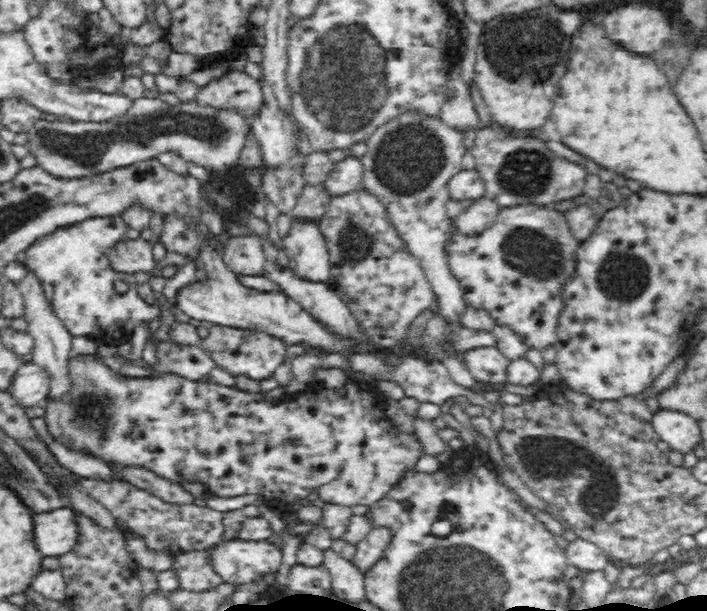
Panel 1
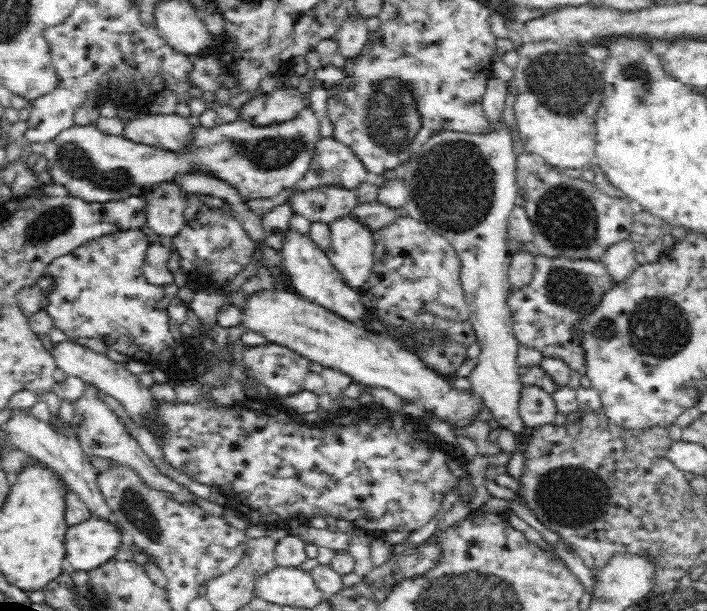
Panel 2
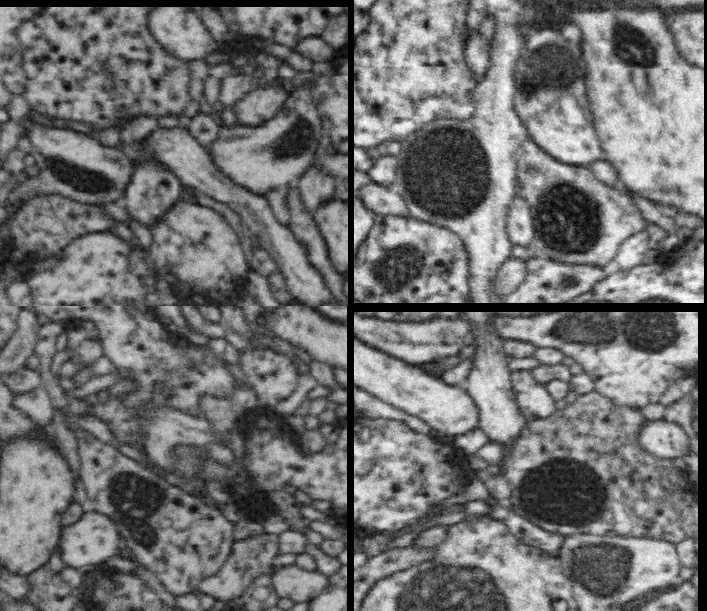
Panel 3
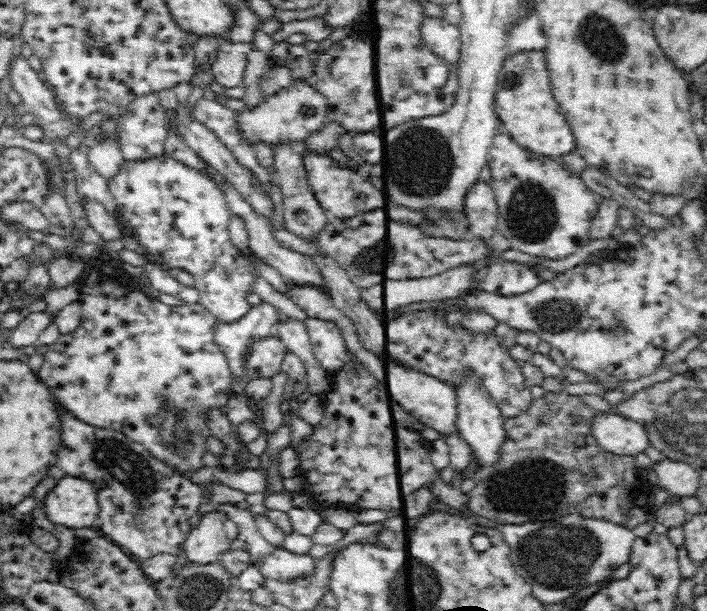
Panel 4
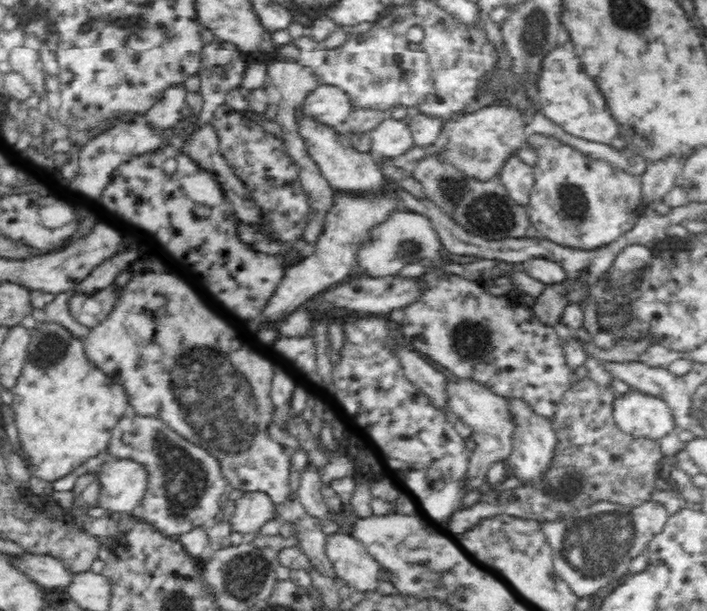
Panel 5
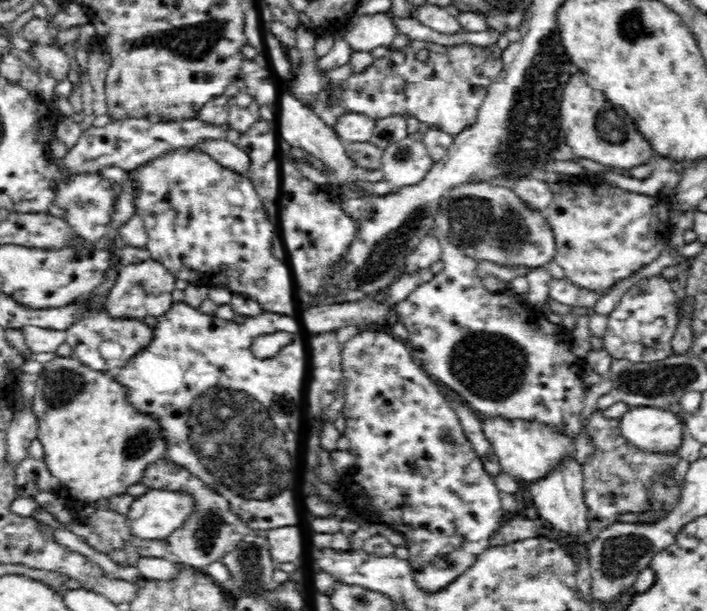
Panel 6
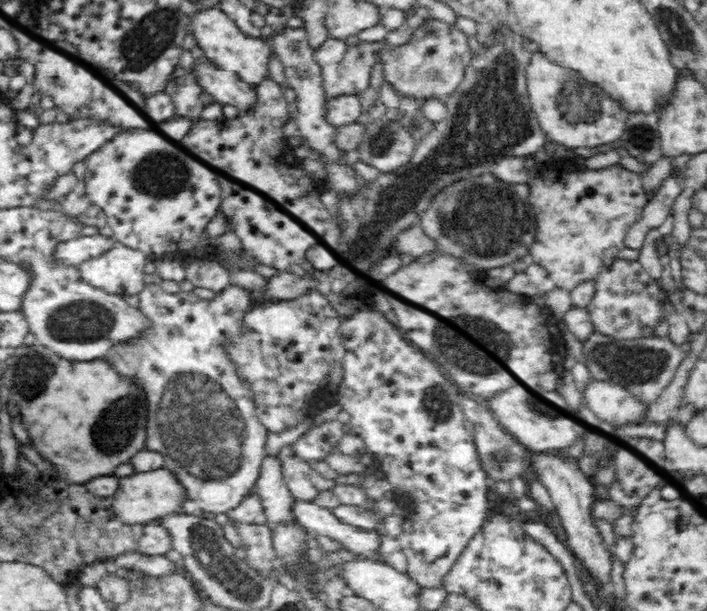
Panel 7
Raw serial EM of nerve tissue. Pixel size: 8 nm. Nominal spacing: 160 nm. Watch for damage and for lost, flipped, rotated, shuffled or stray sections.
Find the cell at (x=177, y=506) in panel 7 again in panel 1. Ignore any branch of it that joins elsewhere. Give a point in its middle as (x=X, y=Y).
(x=57, y=531)

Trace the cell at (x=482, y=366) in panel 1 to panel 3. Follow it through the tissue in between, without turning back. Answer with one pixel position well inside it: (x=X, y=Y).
(x=537, y=403)

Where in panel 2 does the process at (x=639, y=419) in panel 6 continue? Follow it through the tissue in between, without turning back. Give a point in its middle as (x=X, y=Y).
(x=694, y=458)

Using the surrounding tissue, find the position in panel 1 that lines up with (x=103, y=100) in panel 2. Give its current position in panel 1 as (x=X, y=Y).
(x=65, y=83)

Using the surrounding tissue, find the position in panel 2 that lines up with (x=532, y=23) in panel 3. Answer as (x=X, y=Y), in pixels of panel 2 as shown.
(x=538, y=34)

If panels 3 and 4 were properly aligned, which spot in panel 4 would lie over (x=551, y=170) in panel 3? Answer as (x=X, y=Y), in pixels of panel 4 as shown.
(x=520, y=167)

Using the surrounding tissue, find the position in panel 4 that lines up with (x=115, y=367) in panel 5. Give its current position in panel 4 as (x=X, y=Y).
(x=70, y=382)

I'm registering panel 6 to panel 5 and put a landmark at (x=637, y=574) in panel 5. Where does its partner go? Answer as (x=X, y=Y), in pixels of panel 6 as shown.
(x=661, y=597)

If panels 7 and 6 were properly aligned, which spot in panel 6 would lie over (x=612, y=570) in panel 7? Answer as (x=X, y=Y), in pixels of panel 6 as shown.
(x=622, y=600)

